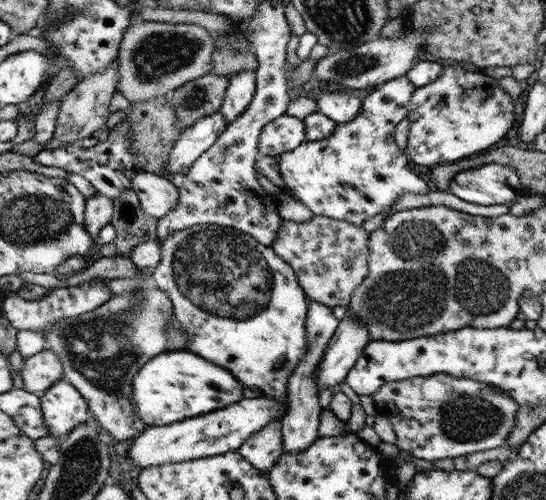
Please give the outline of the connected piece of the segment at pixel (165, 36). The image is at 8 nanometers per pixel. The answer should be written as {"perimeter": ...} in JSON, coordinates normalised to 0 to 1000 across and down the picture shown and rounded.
{"perimeter":[[[258,44],[242,46],[227,58],[214,102],[216,160],[211,182],[218,182],[236,204],[260,204],[286,192],[310,188],[352,158],[385,146],[386,106],[394,98],[388,70],[370,54],[341,48]]]}

